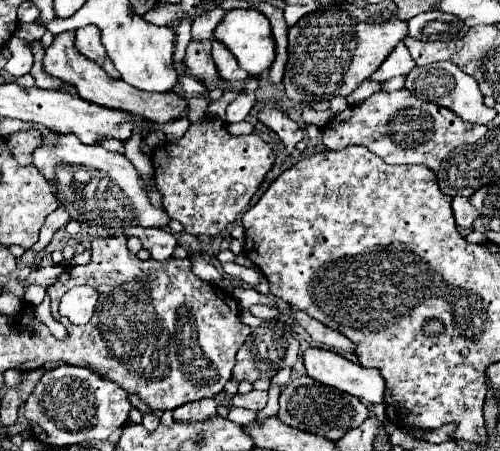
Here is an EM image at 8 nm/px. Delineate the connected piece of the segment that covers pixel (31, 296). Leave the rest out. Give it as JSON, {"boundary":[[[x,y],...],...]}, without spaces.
{"boundary":[[[32,284],[29,286],[26,294],[25,301],[30,303],[33,306],[39,305],[46,295],[46,289],[38,284]]]}

